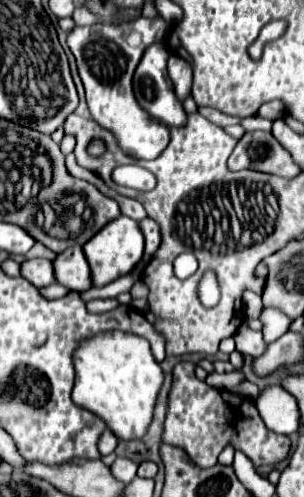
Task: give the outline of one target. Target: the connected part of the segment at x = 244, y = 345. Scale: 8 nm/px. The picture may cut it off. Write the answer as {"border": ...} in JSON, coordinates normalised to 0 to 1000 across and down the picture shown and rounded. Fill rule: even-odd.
{"border":[[[803,654],[770,674],[770,686],[776,686],[776,702],[796,714],[822,714],[822,718],[855,718],[882,702],[882,694],[875,694],[875,686],[862,678],[862,666],[829,666],[829,662],[803,658]]]}

